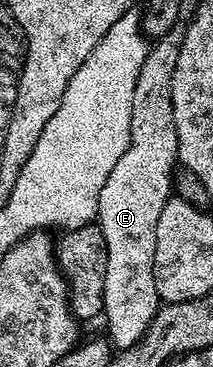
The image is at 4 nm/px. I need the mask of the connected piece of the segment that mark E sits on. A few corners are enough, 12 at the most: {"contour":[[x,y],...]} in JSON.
{"contour":[[157,40],[134,83],[128,146],[96,208],[102,317],[117,350],[162,304],[155,228],[174,193],[172,76]]}

